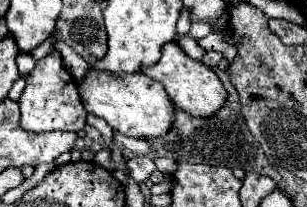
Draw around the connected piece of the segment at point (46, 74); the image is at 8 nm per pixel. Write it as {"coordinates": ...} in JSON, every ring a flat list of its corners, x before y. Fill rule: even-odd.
{"coordinates":[[56,48,48,56,36,62,36,66,26,76,26,88,18,100,20,104,20,124,30,132,48,132,48,130,70,130,78,132,86,124,86,110,80,102,76,82,72,74,64,68,62,56]]}

